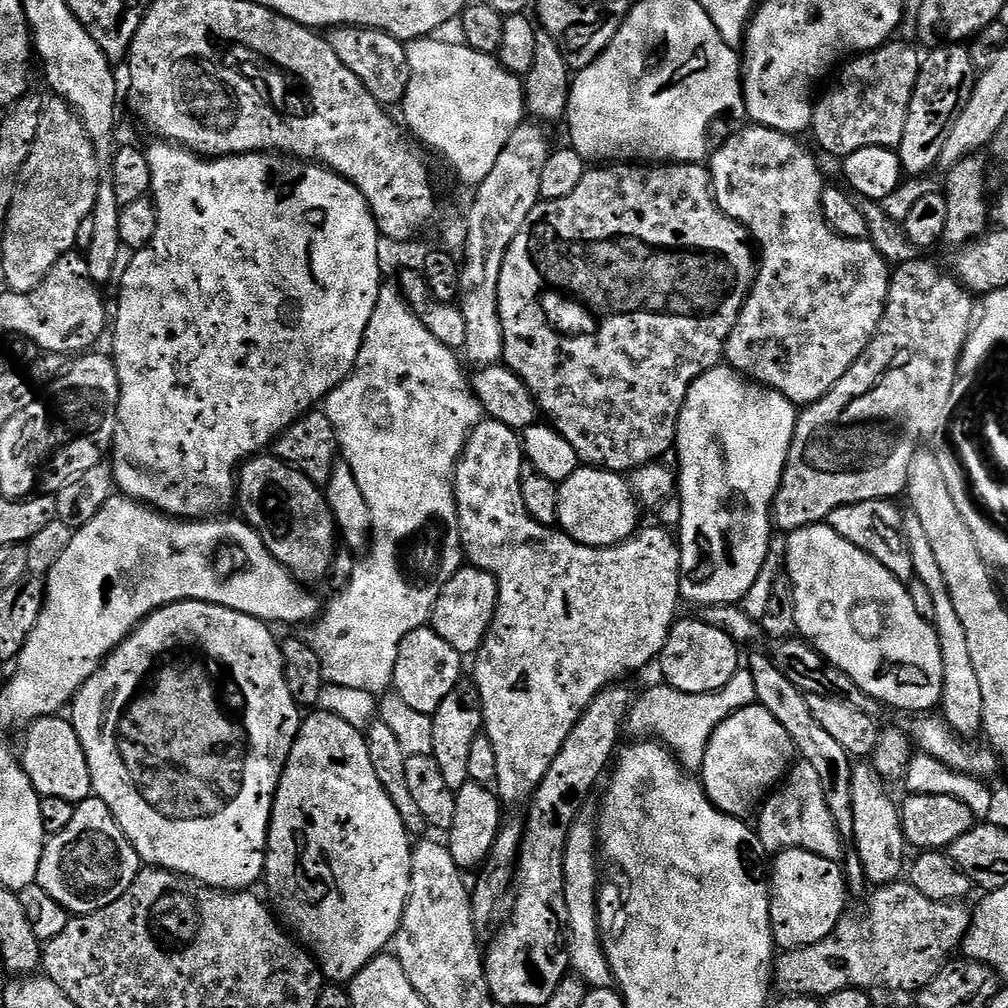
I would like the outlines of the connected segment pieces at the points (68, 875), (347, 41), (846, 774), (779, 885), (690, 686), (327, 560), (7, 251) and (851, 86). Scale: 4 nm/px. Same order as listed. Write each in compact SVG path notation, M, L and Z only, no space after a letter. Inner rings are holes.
M93 794L76 805L70 826L45 843L36 883L72 916L85 916L122 898L141 870L140 855L118 826L106 802Z
M333 28L326 36L328 45L338 54L342 66L370 90L377 102L385 106L403 105L404 95L410 86L410 62L406 58L405 41L377 28Z
M756 652L752 657L747 657L746 666L750 670L750 678L754 678L754 694L756 703L770 710L774 719L790 734L792 745L795 746L800 760L810 762L818 774L818 782L822 782L822 794L826 798L826 806L834 818L837 830L841 837L851 837L854 830L854 811L851 802L851 776L854 767L853 757L836 741L810 714L810 706L805 700L805 693L801 692L782 670L773 662L771 655L766 652Z
M788 848L784 852L775 853L770 864L770 922L772 923L772 940L777 949L789 952L802 946L814 946L814 942L822 942L836 929L838 922L845 919L844 907L848 904L850 893L844 878L843 867L835 860L827 860L818 854L810 854L806 850Z
M693 618L693 620L677 619L672 625L670 634L666 638L666 646L660 651L658 657L658 665L660 664L660 672L663 683L670 688L677 688L686 694L710 694L722 690L722 686L726 686L726 682L730 682L730 678L734 678L736 671L742 667L742 656L740 660L741 645L736 644L730 634L722 634L722 630L718 630L714 626L710 626L705 620Z
M257 454L238 472L239 515L257 532L270 554L301 585L323 581L331 570L338 533L328 497L310 478L274 454Z
M52 98L43 105L41 125L30 152L30 158L21 172L20 185L10 206L8 225L6 226L4 257L4 280L13 292L32 292L54 270L54 266L64 256L76 248L78 226L91 217L98 186L102 179L100 173L101 157L96 155L92 144L78 114L64 100Z
M889 42L883 48L857 55L851 62L845 63L843 65L844 72L838 82L813 107L812 135L814 134L819 146L826 153L843 158L854 153L855 150L866 149L867 146L890 149L899 147L906 126L910 98L913 97L914 86L917 85L922 56L921 53L916 53L910 45L896 43Z

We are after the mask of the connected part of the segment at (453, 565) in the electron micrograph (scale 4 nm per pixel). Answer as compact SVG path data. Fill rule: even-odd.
M385 287L380 293L378 302L374 306L374 314L370 314L370 326L366 326L366 334L362 342L362 350L358 350L358 362L352 373L334 389L323 401L322 411L330 418L330 422L336 431L336 443L339 455L343 463L354 470L354 478L358 478L358 487L361 488L366 502L370 506L370 518L372 519L372 543L370 551L357 563L353 571L352 580L338 592L338 598L332 604L332 608L325 607L322 618L315 621L316 628L309 627L306 639L311 644L314 654L318 654L318 662L322 662L322 674L325 681L334 686L351 686L353 690L366 690L373 694L384 694L392 688L392 675L394 674L394 662L398 662L398 646L406 634L425 627L432 619L432 611L438 602L441 590L454 578L459 568L465 567L466 557L464 548L460 544L460 519L456 509L456 464L464 453L472 431L479 426L482 419L480 400L472 390L469 377L464 377L460 369L462 360L453 349L442 346L426 326L413 314L412 308L399 295L395 287Z

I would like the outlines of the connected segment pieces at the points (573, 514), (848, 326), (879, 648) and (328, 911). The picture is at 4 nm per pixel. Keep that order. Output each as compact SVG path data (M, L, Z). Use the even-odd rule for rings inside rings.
M581 466L559 485L559 490L559 527L579 544L591 548L615 548L635 537L642 508L631 483L621 473Z
M747 126L737 134L733 140L728 140L720 149L713 151L710 156L710 171L712 174L712 194L716 198L716 204L730 218L737 220L748 232L758 249L758 267L756 270L756 281L752 284L752 292L744 301L744 309L730 334L730 338L724 347L724 360L737 372L747 376L749 380L781 392L791 404L807 406L817 404L827 392L840 381L842 374L854 366L854 362L868 349L868 344L876 337L878 326L882 322L884 307L888 301L888 281L890 279L890 265L887 260L878 254L872 241L850 240L842 238L826 222L822 214L822 194L826 187L824 176L816 165L816 160L799 144L799 139L791 135L779 132L773 128L762 128L759 126Z
M826 522L823 524L811 524L805 528L789 532L787 533L786 540L788 540L788 545L784 548L782 564L786 569L788 583L792 585L797 633L807 643L811 644L813 648L817 648L831 664L838 666L838 670L850 674L850 678L854 678L856 685L866 695L873 696L875 700L880 701L881 705L888 707L889 704L892 708L901 708L904 712L912 712L911 714L931 713L939 705L942 698L941 646L938 642L938 634L932 621L922 618L922 614L918 614L918 609L915 608L914 602L908 593L908 584L905 581L899 580L890 570L886 570L886 566L882 566L882 562L878 562L870 553L858 550L858 546L846 542L846 538L842 538L842 534L838 534Z
M316 710L305 715L272 804L264 876L279 923L312 953L325 981L347 985L395 941L410 894L413 847L401 815L374 774L365 733L334 714Z

